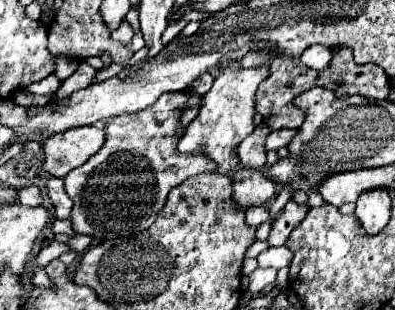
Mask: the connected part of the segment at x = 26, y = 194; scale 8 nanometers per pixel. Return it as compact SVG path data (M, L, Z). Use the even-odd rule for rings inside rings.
M38 186L22 188L22 190L18 192L18 198L20 198L20 204L24 204L24 206L42 206L42 202L44 202Z

